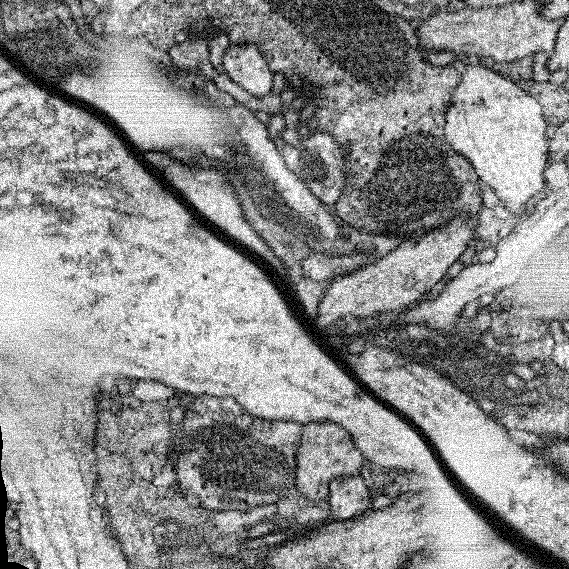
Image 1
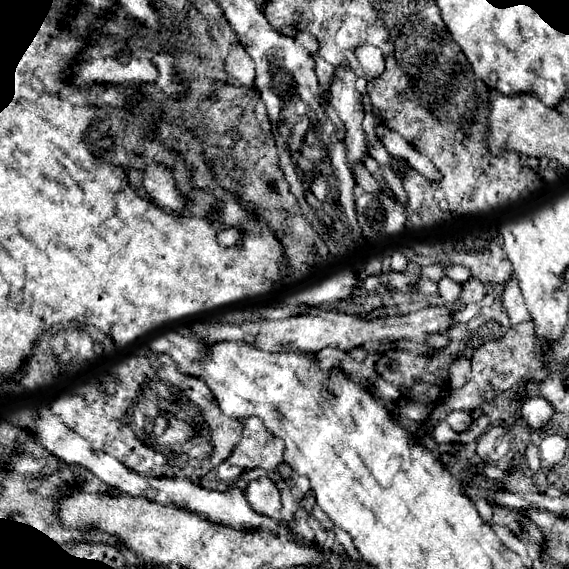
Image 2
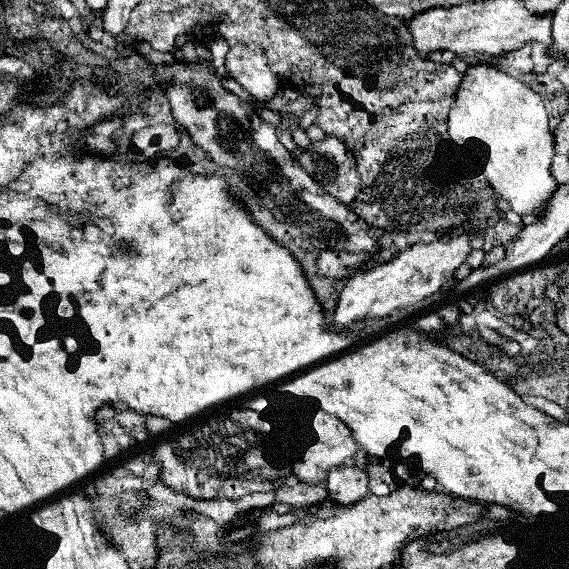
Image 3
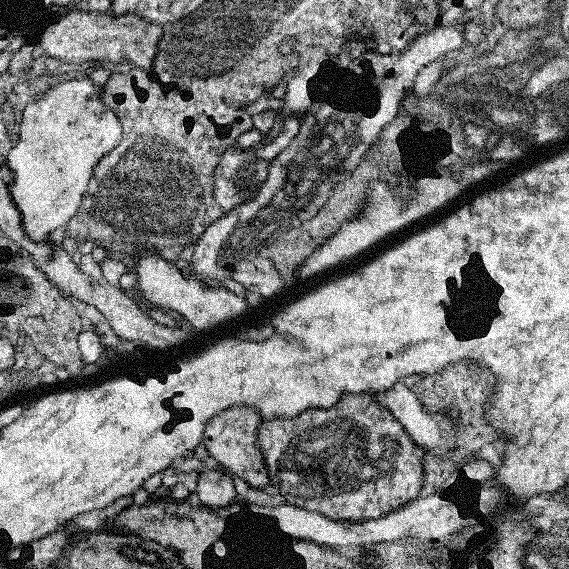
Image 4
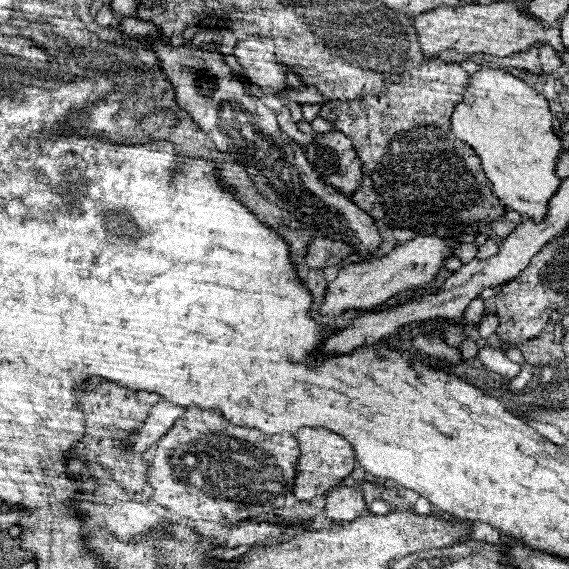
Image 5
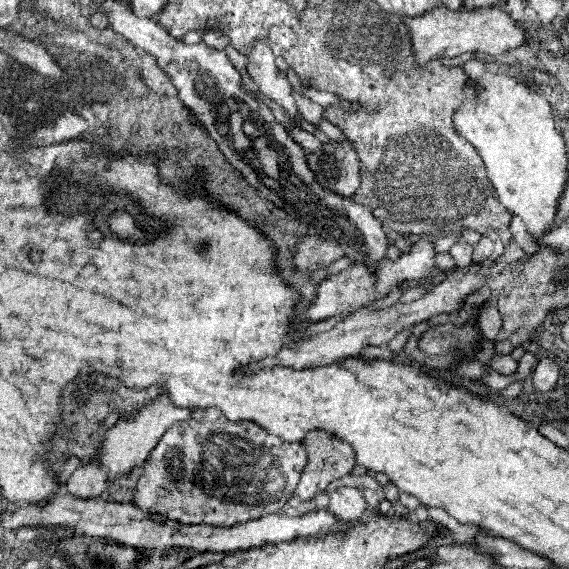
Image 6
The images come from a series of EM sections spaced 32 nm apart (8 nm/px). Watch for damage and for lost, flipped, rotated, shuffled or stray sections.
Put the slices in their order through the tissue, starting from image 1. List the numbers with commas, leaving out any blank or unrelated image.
1, 3, 5, 4, 6, 2

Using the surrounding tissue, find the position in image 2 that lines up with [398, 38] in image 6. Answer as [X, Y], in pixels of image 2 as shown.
[483, 110]

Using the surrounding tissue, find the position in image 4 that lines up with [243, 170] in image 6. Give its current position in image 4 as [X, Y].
[332, 186]

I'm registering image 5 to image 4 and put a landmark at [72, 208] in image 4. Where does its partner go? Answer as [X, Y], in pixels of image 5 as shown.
[502, 195]

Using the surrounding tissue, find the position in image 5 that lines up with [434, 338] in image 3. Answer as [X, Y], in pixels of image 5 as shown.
[437, 359]

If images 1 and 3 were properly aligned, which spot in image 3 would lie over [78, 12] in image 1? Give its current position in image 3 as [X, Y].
[77, 17]

